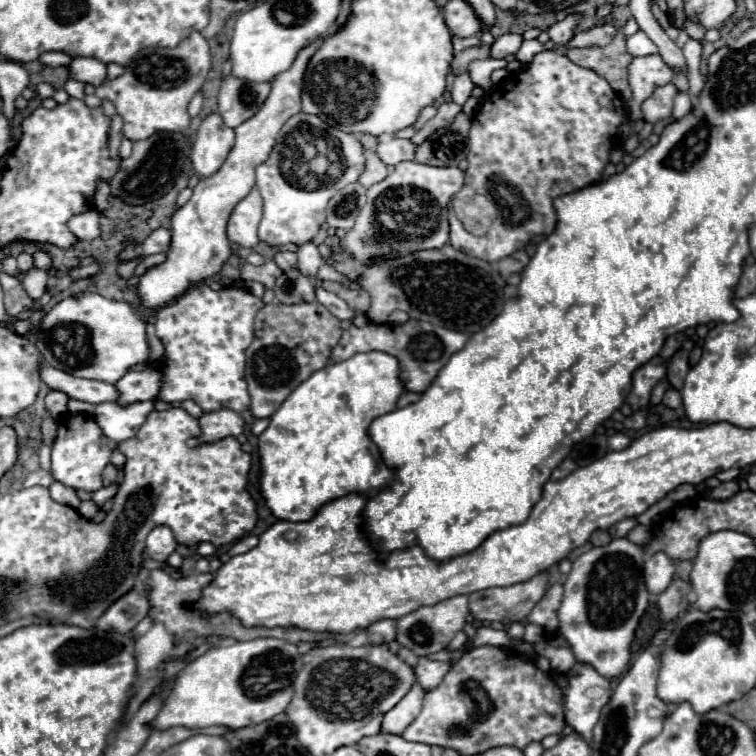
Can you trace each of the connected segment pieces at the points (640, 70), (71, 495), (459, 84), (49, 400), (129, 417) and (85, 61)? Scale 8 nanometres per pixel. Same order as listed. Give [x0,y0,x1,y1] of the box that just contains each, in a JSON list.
[[628,54,674,120],[50,482,82,510],[452,72,474,106],[46,390,68,418],[92,400,154,444],[68,58,106,86]]

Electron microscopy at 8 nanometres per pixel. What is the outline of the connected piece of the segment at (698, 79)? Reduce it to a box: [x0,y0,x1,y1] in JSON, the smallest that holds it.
[682,38,704,98]

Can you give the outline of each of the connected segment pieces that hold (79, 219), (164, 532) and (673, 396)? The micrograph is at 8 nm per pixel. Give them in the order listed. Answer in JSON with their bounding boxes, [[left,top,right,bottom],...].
[[68,210,100,238],[146,526,178,562],[662,388,682,410]]

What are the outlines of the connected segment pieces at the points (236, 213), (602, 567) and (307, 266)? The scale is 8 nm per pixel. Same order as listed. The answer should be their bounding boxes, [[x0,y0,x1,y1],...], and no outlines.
[[228,188,262,248],[558,538,650,678],[298,244,322,276]]

